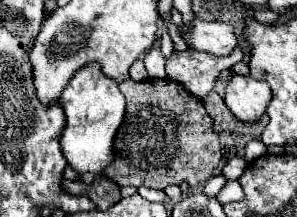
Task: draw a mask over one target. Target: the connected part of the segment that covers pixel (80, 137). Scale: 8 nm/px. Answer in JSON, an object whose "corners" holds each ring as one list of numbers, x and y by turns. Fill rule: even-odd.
{"corners":[[99,63,85,65,67,83,61,93,61,105,67,115,67,125,61,137,61,147,69,165,81,175,81,181,91,183,113,161,113,139,123,121,125,97,117,89,117,83,103,75]]}

